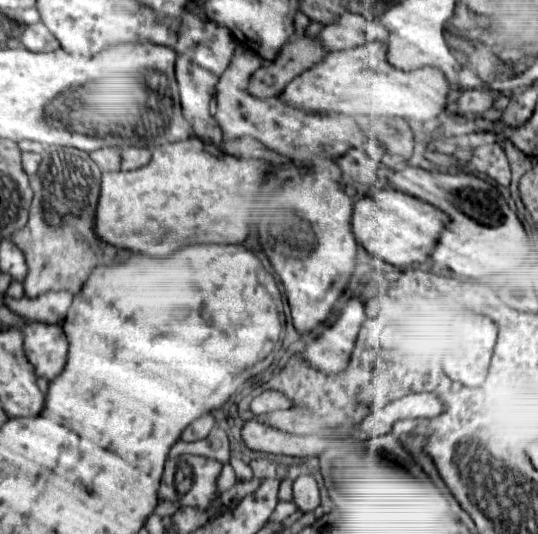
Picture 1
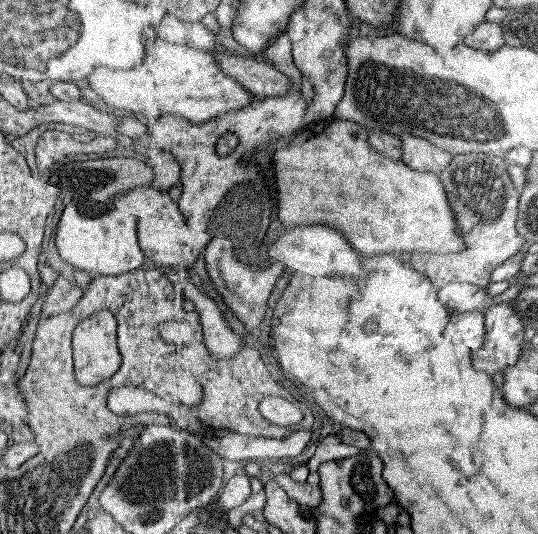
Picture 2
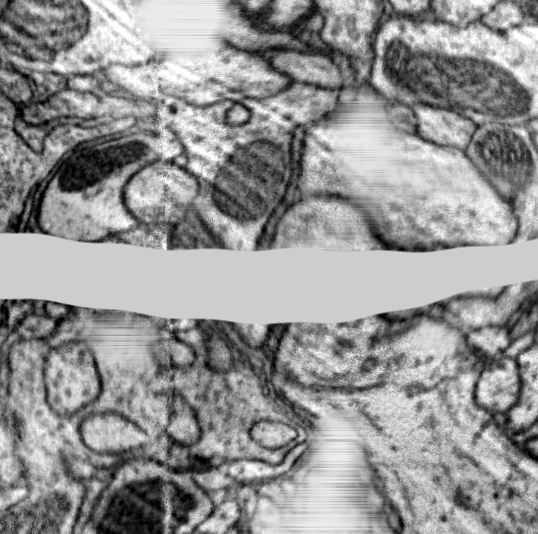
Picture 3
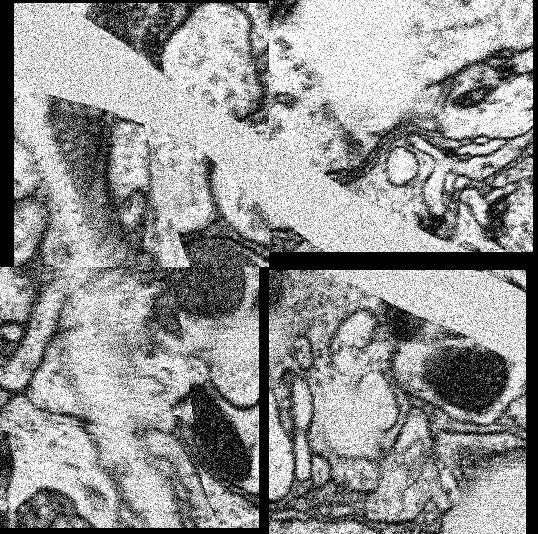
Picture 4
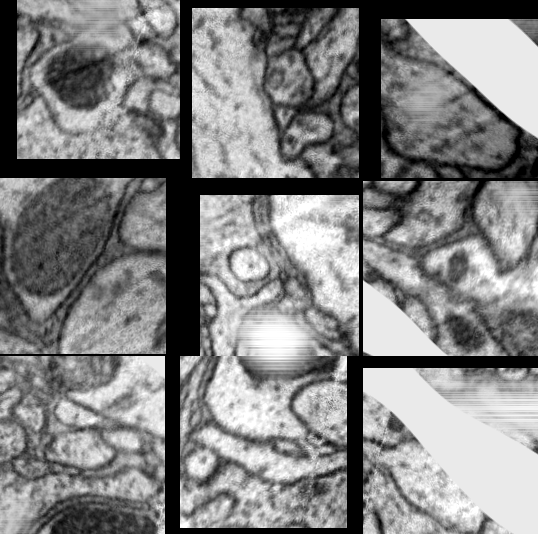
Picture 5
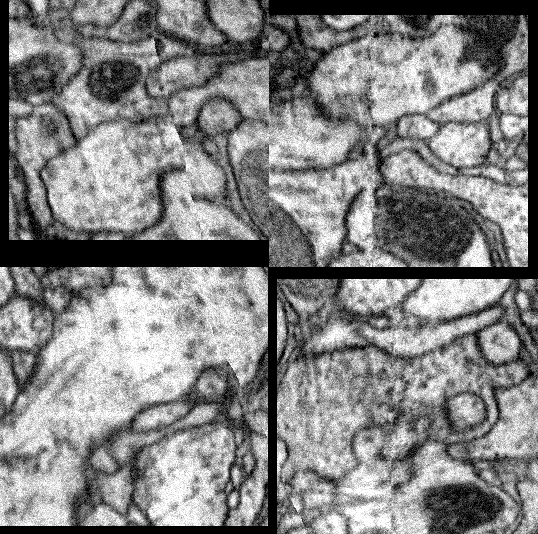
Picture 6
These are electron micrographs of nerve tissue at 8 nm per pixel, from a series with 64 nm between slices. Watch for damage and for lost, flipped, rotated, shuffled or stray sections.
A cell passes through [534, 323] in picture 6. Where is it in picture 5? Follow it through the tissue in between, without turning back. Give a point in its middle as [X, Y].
[279, 469]

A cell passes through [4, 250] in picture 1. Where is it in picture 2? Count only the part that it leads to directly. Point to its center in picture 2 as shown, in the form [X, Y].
[510, 268]

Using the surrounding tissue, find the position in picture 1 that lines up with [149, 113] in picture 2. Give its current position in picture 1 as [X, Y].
[376, 117]

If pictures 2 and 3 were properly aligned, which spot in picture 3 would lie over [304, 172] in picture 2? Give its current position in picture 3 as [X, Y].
[323, 150]

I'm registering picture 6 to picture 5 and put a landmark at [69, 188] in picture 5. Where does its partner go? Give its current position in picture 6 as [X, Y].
[273, 215]

